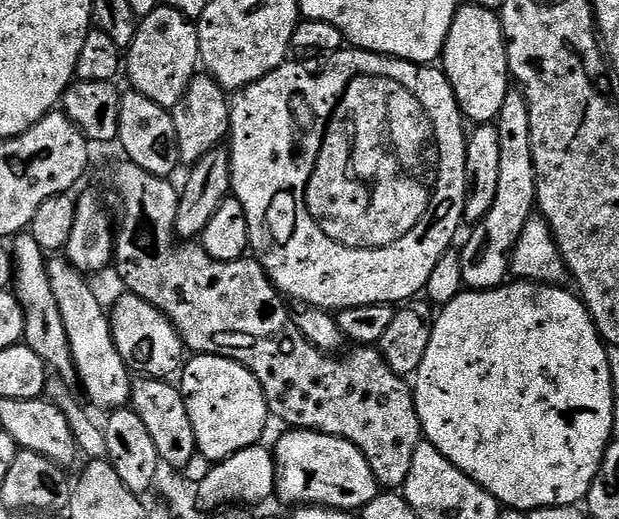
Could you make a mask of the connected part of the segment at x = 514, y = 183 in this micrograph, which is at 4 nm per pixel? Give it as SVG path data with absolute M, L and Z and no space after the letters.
M511 89L504 97L504 105L500 109L496 126L500 133L500 181L496 185L496 201L492 201L492 209L479 223L473 224L470 236L462 247L462 287L471 291L491 291L493 287L503 286L511 274L511 263L517 242L524 233L525 225L536 211L536 173L532 161L532 133L530 132L530 118L528 105L521 90Z

